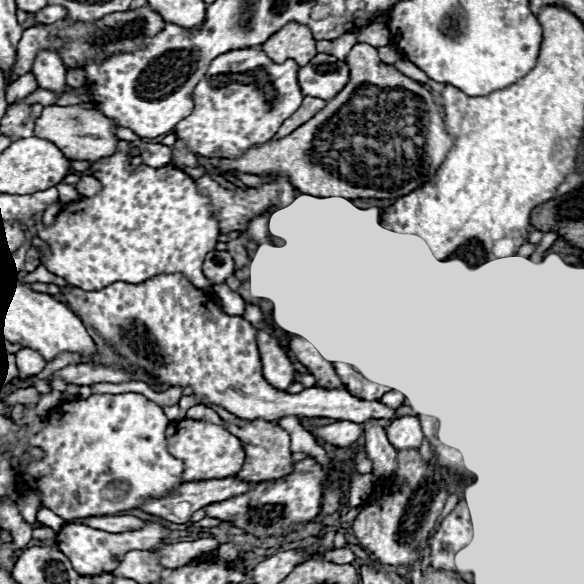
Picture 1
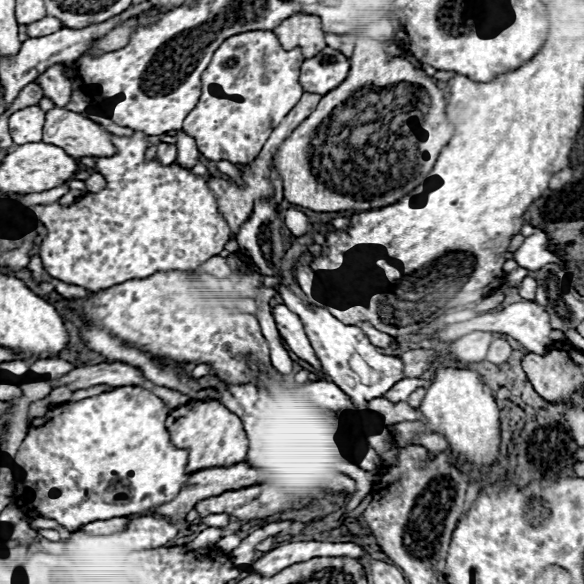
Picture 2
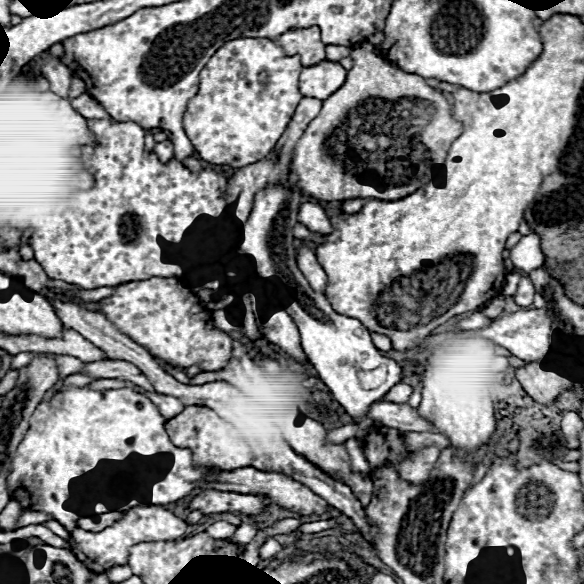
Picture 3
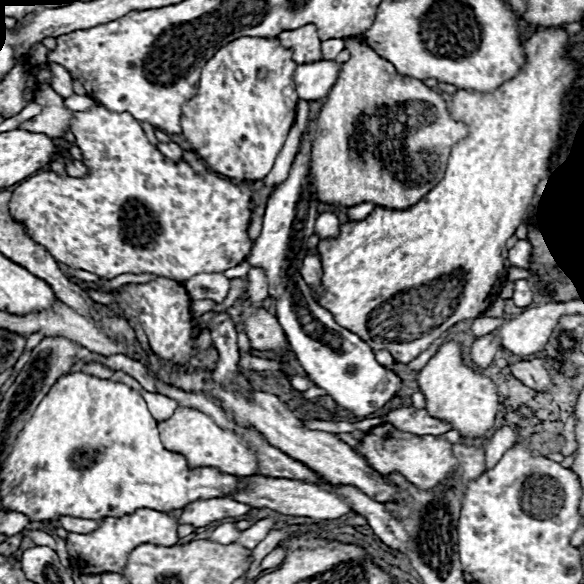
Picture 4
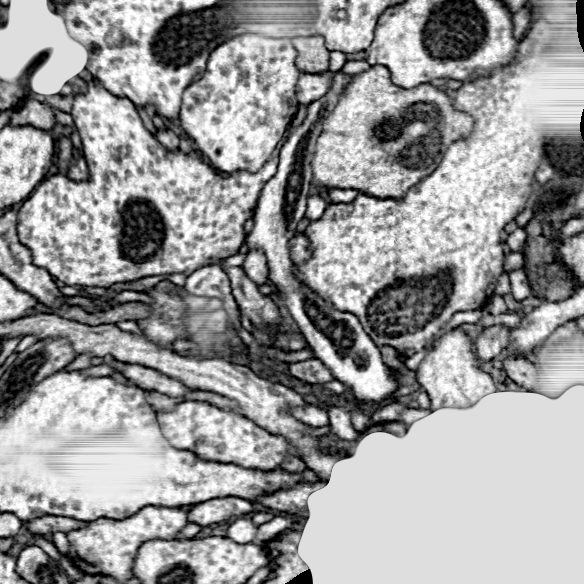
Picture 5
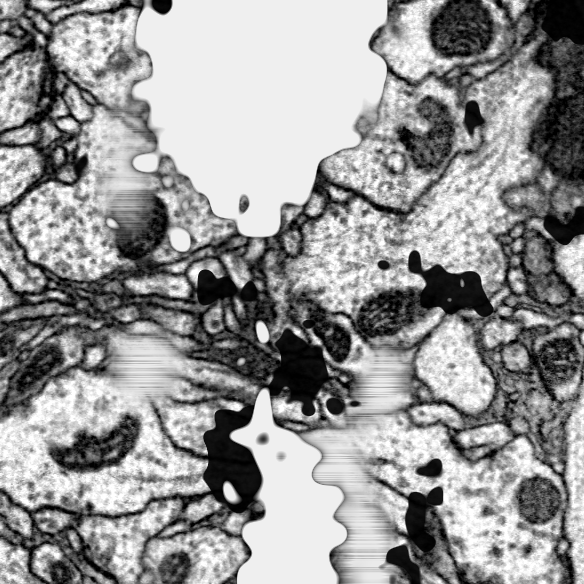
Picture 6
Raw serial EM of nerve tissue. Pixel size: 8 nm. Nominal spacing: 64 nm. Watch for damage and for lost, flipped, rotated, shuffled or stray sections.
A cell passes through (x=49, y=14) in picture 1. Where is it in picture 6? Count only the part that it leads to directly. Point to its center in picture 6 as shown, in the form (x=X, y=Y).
(x=15, y=8)

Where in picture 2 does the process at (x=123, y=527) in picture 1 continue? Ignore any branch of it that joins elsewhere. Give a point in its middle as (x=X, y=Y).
(x=116, y=525)

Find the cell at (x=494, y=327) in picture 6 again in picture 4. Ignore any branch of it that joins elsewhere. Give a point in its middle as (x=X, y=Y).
(x=482, y=354)

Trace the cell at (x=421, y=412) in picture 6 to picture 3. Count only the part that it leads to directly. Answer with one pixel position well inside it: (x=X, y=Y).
(x=401, y=417)

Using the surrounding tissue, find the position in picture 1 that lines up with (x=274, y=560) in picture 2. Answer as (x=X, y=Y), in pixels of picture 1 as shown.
(x=276, y=565)

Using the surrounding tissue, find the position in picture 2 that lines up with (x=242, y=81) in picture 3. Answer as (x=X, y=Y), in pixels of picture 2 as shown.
(x=244, y=77)

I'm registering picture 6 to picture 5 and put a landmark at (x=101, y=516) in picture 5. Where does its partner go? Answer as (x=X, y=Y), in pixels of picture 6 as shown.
(x=110, y=513)

